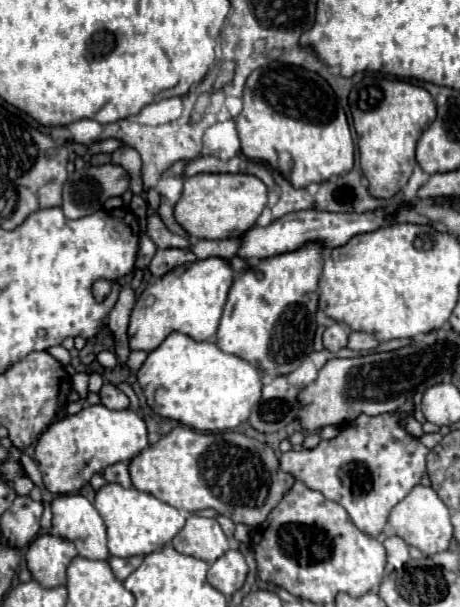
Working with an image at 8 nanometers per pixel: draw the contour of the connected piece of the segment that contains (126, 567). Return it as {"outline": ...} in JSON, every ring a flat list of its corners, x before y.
{"outline":[[111,556,107,562,109,562,109,566,111,566,111,570,113,570,113,574,115,574,115,578,119,580,119,582,123,582,133,570,136,570,142,563,143,557,134,556,128,559,119,558,117,556]]}

